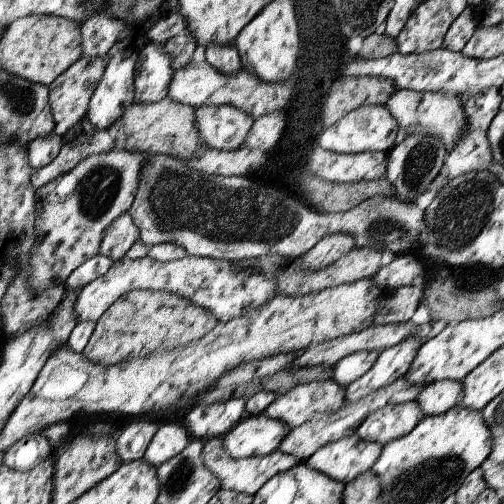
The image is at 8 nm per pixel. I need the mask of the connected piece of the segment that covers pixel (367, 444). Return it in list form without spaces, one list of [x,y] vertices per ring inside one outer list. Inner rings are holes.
[[[354,434],[325,444],[306,462],[310,468],[347,483],[374,466],[382,447],[380,443],[362,440]]]

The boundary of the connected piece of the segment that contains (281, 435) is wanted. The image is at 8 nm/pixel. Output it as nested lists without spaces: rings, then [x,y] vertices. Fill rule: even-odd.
[[[262,414],[246,415],[223,436],[223,446],[234,459],[266,456],[276,452],[290,432],[290,424],[282,420],[272,420]]]

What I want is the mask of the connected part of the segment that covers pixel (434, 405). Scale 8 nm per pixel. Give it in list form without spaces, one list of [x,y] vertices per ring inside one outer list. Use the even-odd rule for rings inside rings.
[[[440,380],[431,382],[418,394],[416,402],[424,415],[441,415],[450,408],[461,404],[464,384],[458,380]]]

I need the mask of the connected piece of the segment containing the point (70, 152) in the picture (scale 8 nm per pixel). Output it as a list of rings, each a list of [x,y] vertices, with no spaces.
[[[87,118],[76,126],[72,126],[62,139],[63,143],[58,156],[50,164],[32,174],[30,184],[34,190],[60,179],[66,172],[76,168],[80,160],[88,156],[116,150],[112,133],[107,130],[96,130]]]

